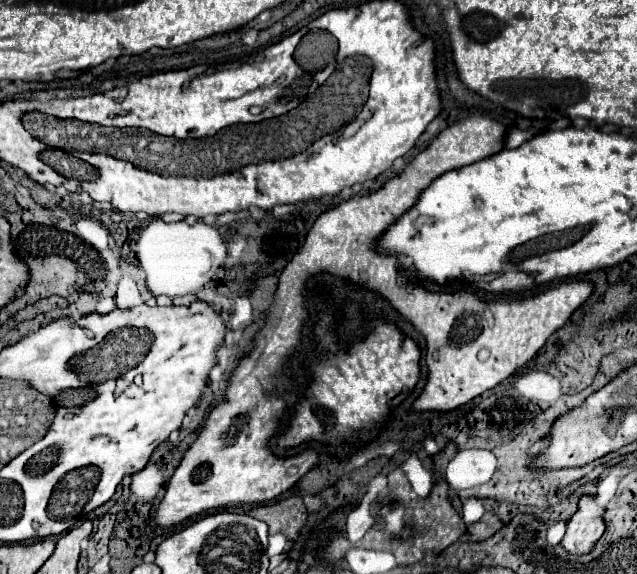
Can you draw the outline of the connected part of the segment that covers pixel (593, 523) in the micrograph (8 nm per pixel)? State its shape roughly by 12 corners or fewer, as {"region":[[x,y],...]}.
{"region":[[584,496],[560,546],[592,552],[606,528],[596,498]]}

